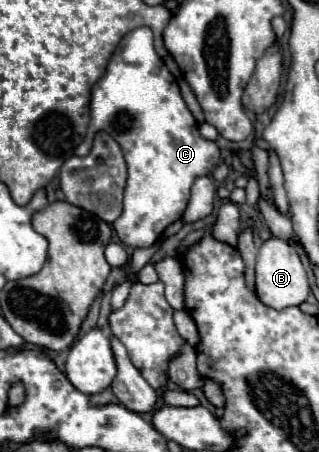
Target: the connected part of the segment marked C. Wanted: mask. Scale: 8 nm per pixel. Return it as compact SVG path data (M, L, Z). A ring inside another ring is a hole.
M150 28L132 30L120 40L116 52L112 54L112 58L108 62L104 76L92 88L90 116L92 116L92 120L88 124L88 136L76 148L76 156L88 154L96 130L108 132L120 144L120 148L124 150L126 164L128 164L128 182L124 188L124 212L120 214L120 218L114 220L112 226L114 226L118 238L126 246L130 246L130 248L152 246L160 238L160 234L166 230L166 226L180 220L180 216L184 214L188 200L190 200L192 182L198 176L212 174L212 170L220 162L220 150L214 142L208 142L200 136L198 124L196 124L194 116L190 114L190 110L186 108L186 104L180 96L178 84L174 82L172 74L168 72L168 68L164 66L164 62L160 60L160 56L154 50Z

